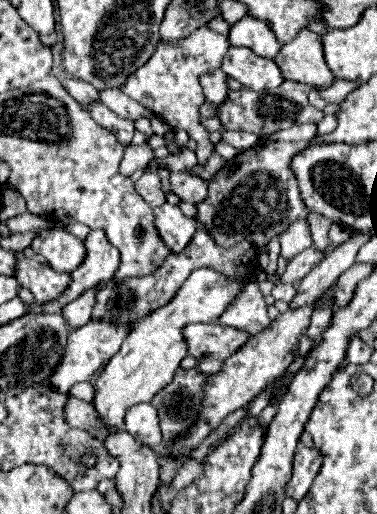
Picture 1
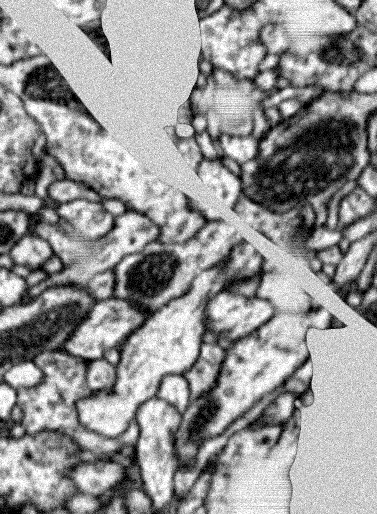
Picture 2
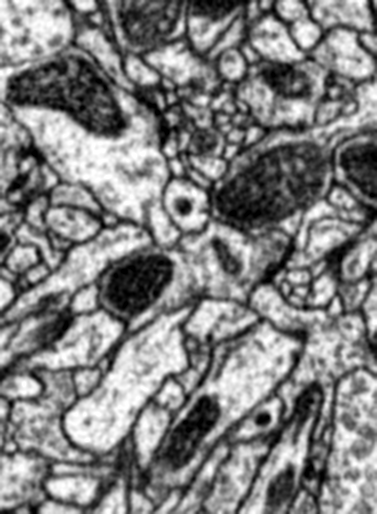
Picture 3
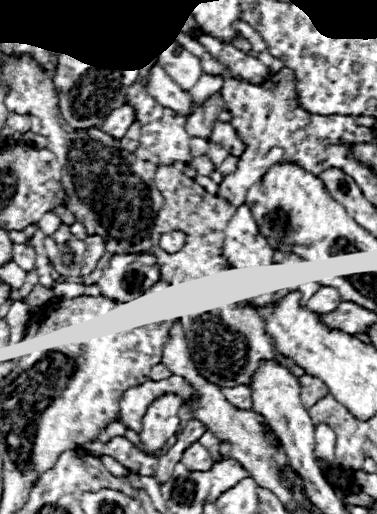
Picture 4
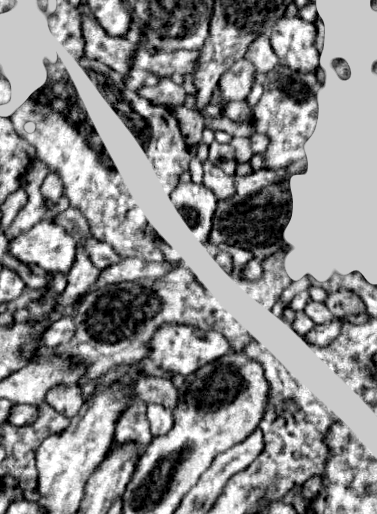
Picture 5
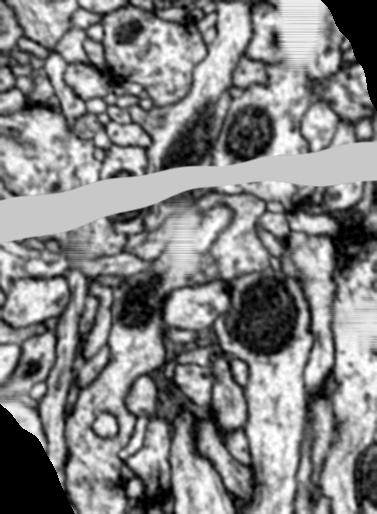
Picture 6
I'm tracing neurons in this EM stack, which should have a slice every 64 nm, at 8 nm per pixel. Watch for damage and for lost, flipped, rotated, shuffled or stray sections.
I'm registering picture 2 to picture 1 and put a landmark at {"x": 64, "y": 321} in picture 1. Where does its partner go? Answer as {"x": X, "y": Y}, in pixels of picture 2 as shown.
{"x": 95, "y": 288}

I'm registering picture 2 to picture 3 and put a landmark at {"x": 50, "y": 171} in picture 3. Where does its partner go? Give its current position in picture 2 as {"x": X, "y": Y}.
{"x": 61, "y": 165}

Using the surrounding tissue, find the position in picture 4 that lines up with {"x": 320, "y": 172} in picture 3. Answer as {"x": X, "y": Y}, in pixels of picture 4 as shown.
{"x": 96, "y": 143}

